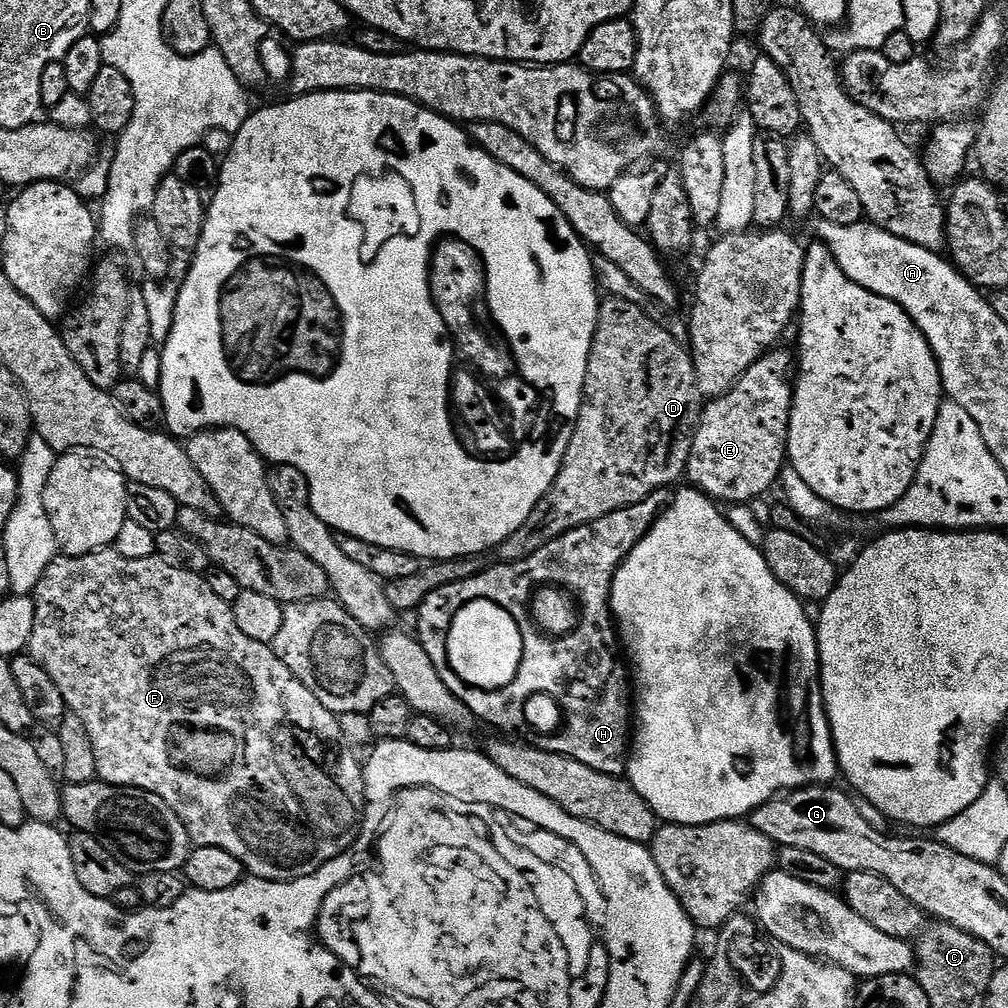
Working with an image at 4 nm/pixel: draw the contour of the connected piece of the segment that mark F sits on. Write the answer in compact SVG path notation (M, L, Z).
M115 550L91 552L85 556L61 555L53 560L46 574L42 574L34 599L36 617L27 655L54 678L54 686L62 690L69 713L82 718L96 751L97 777L105 784L153 792L176 811L178 818L185 820L193 845L234 854L253 877L261 880L307 881L308 876L315 877L321 868L341 859L356 843L364 822L364 770L361 761L356 761L355 754L344 745L344 732L336 721L339 720L337 713L326 710L326 706L318 702L307 686L280 661L275 647L254 642L254 638L242 634L232 604L223 601L201 573L175 568L159 558L127 560Z

